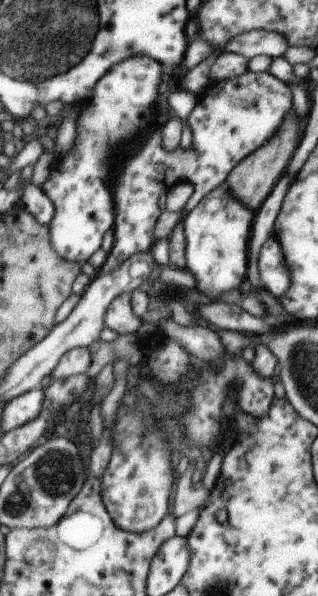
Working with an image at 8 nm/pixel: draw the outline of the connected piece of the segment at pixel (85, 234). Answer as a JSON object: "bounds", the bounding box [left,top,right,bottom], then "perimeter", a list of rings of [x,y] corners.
{"bounds":[43,55,160,263],"perimeter":[[[140,55],[132,56],[120,60],[120,63],[113,66],[99,82],[100,84],[95,84],[96,100],[82,108],[80,122],[76,122],[76,144],[72,146],[72,152],[66,154],[62,160],[55,160],[52,176],[43,188],[46,196],[54,202],[54,216],[48,224],[52,232],[52,248],[61,258],[76,263],[88,261],[88,256],[100,246],[100,238],[103,238],[112,226],[112,214],[115,213],[112,210],[110,194],[113,180],[113,177],[110,178],[110,166],[120,156],[120,148],[134,138],[142,124],[150,124],[146,122],[146,118],[150,116],[150,108],[154,104],[156,90],[160,84],[160,64],[156,60],[142,58]]]}

